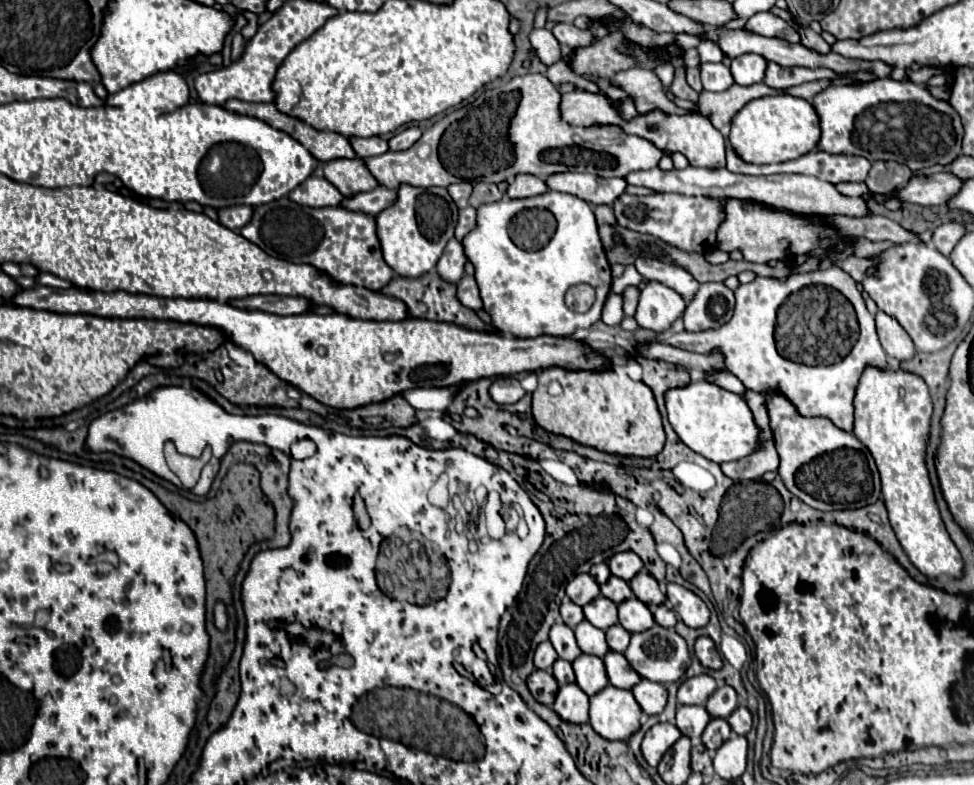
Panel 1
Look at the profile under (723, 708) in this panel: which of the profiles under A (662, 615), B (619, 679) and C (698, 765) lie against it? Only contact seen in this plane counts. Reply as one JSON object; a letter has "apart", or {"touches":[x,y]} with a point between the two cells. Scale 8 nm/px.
{"A":"apart","B":"apart","C":"apart"}

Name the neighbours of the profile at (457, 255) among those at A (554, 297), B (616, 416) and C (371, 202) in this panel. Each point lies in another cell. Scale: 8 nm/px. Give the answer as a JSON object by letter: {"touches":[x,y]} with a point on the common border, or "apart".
{"A":{"touches":[463,250]},"B":"apart","C":"apart"}

